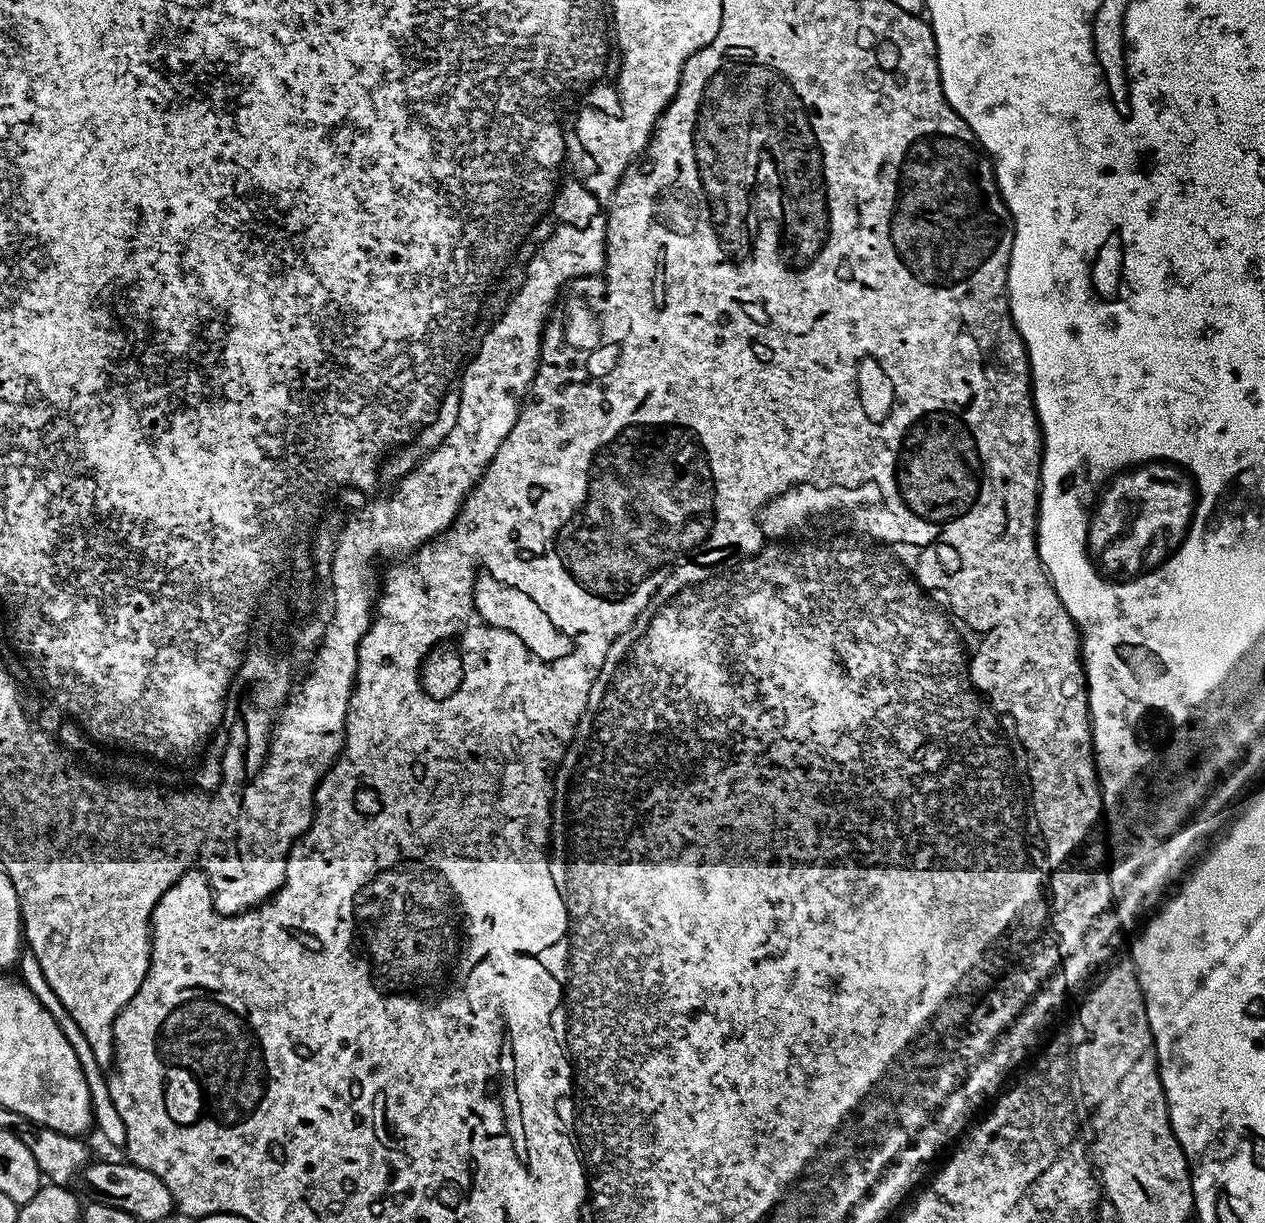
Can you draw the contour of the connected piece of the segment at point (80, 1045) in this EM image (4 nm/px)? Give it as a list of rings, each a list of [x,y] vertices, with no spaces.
[[[21,951],[18,961],[19,968],[19,979],[31,990],[34,998],[38,998],[38,1002],[42,1002],[42,1006],[46,1006],[46,1010],[50,1010],[50,1014],[54,1018],[54,1022],[58,1022],[62,1034],[66,1034],[66,1042],[70,1042],[70,1046],[74,1046],[74,1054],[78,1054],[78,1062],[82,1066],[82,1074],[86,1074],[86,1086],[90,1090],[92,1099],[92,1119],[95,1131],[100,1131],[100,1136],[106,1143],[113,1144],[117,1150],[123,1149],[126,1142],[126,1122],[122,1122],[118,1109],[114,1107],[114,1098],[110,1098],[108,1089],[108,1076],[105,1069],[94,1058],[94,1050],[90,1050],[90,1042],[86,1042],[86,1034],[82,1034],[82,1030],[78,1030],[78,1022],[74,1022],[70,1010],[66,1010],[66,1006],[62,1006],[62,1002],[58,999],[58,994],[54,994],[50,982],[46,982],[46,974],[42,974],[42,966],[38,966],[38,958],[33,952]]]

